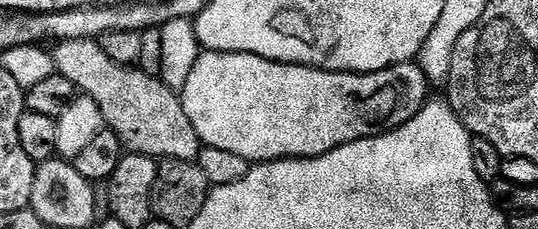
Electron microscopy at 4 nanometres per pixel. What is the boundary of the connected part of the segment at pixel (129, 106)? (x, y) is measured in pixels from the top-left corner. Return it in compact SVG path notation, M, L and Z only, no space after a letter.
M96 39L61 41L51 50L51 54L56 72L70 79L70 83L74 83L83 96L98 103L98 111L102 111L105 126L118 135L125 150L165 161L196 161L199 158L202 142L198 131L194 131L194 123L190 123L190 115L186 115L181 94L177 90L175 93L166 82L159 81L159 76L146 73L139 67L114 63L114 59L102 52L99 40Z

